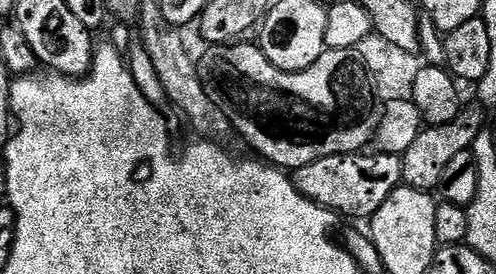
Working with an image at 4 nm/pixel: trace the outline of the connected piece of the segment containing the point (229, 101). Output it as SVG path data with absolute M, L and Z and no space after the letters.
M245 43L206 48L206 53L201 59L199 57L199 70L207 98L220 108L230 121L232 132L238 133L257 152L254 154L258 158L282 171L292 171L307 167L307 163L315 163L315 159L327 159L327 155L360 154L361 148L376 138L379 101L357 49L326 49L315 63L311 63L311 67L288 73L279 71L279 67L275 67L275 63L271 63L256 44L241 44Z

